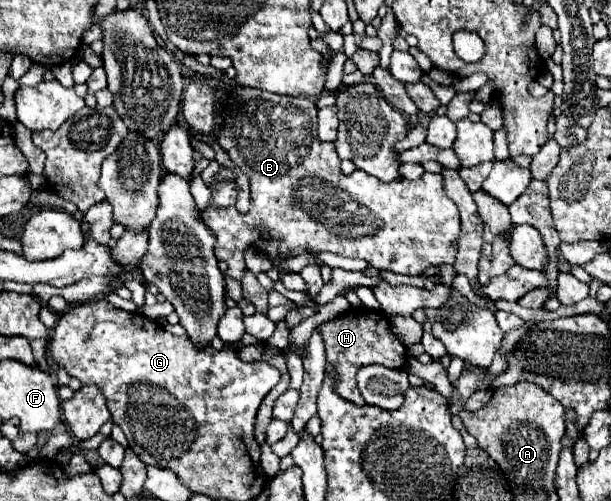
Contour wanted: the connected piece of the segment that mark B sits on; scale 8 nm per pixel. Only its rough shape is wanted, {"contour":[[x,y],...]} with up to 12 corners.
{"contour":[[235,87],[219,145],[251,211],[203,223],[243,251],[329,251],[419,275],[453,265],[441,173],[341,173],[317,107]]}

